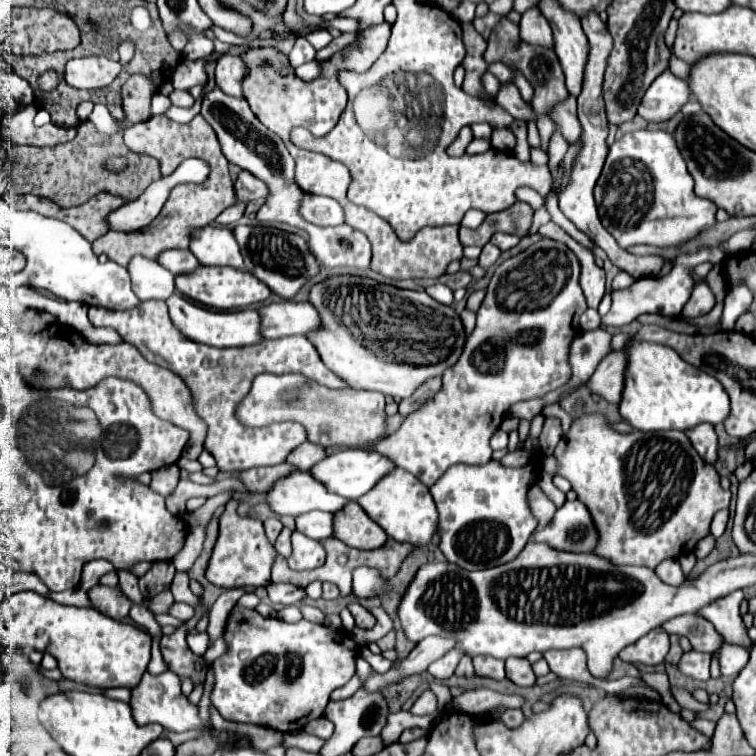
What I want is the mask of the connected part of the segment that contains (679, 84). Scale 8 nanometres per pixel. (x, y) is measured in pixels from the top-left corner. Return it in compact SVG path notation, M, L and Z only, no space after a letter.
M665 70L665 74L661 74L661 78L657 78L657 82L653 82L653 86L645 92L637 114L647 122L669 120L689 100L689 94L689 86Z

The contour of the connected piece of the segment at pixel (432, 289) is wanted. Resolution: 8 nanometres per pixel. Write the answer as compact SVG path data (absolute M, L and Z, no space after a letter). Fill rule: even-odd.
M441 282L429 286L425 292L427 292L431 298L435 298L437 302L441 302L441 304L447 304L447 306L453 304L453 292L451 292L445 284L441 284Z

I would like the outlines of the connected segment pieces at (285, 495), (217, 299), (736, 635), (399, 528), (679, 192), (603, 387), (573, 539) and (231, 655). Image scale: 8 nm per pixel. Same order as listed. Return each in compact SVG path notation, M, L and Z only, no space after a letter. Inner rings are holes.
M297 472L283 478L273 492L267 492L267 500L271 510L277 516L297 516L313 510L325 510L331 514L341 512L351 500L333 494L313 478L311 472Z
M199 266L197 272L187 274L187 276L177 276L177 290L183 292L187 298L215 308L215 310L241 310L247 308L251 304L259 304L265 302L271 294L269 286L265 286L263 282L259 282L257 278L249 276L243 270L235 270L235 268L225 268L225 266Z
M735 590L729 596L717 598L711 604L697 610L697 616L713 622L715 630L725 638L725 642L739 644L739 646L751 646L751 640L741 620L741 610L739 610L741 602L743 602L743 592Z
M401 468L393 470L389 478L383 478L369 494L361 496L357 500L361 508L381 526L385 532L395 538L397 542L407 542L413 546L427 546L431 544L437 528L439 528L439 512L431 498L429 488L415 478L411 472L405 472Z
M635 130L615 140L595 186L595 202L605 230L621 248L635 244L673 246L683 244L697 232L713 226L717 206L693 192L693 178L665 130Z
M615 350L605 356L605 362L597 366L593 378L589 378L587 386L593 394L599 394L607 402L619 402L625 388L625 372L627 372L627 350Z
M567 500L557 508L553 520L543 530L537 530L531 540L545 542L563 552L593 552L599 544L599 530L581 500Z
M235 606L227 618L227 642L229 652L213 662L215 684L211 702L229 722L249 722L279 732L301 732L311 720L323 716L331 692L347 684L355 674L353 654L357 654L357 644L349 638L349 632L333 632L309 620L287 624L277 618L263 618L255 610Z

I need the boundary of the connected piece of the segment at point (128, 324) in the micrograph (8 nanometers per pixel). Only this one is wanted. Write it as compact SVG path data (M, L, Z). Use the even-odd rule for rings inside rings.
M141 302L137 310L111 312L105 308L95 308L91 314L95 326L113 328L125 342L137 346L141 354L163 368L169 368L181 376L187 386L193 390L193 400L197 402L197 412L207 422L209 432L205 440L205 450L217 460L221 472L245 472L255 466L273 466L287 460L287 456L307 440L307 430L297 422L275 422L263 428L249 428L237 418L237 406L249 394L253 378L263 372L271 374L289 374L299 372L309 380L315 380L321 386L331 390L351 388L343 378L331 372L317 348L307 338L281 338L261 342L261 346L245 348L213 348L189 340L179 328L171 322L165 302Z

